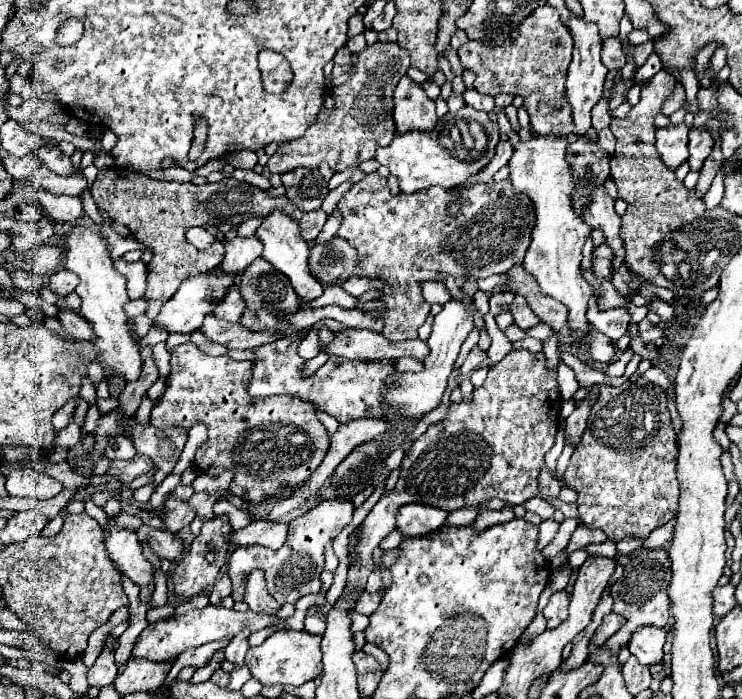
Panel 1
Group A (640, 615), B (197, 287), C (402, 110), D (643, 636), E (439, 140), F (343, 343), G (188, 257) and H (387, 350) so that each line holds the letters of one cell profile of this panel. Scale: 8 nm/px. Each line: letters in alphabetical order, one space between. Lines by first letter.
A
B
C
D
E
F H
G

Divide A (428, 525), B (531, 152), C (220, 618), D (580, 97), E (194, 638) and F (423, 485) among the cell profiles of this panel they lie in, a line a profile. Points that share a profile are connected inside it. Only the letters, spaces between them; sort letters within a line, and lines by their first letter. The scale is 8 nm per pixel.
A
B
C E
D
F

